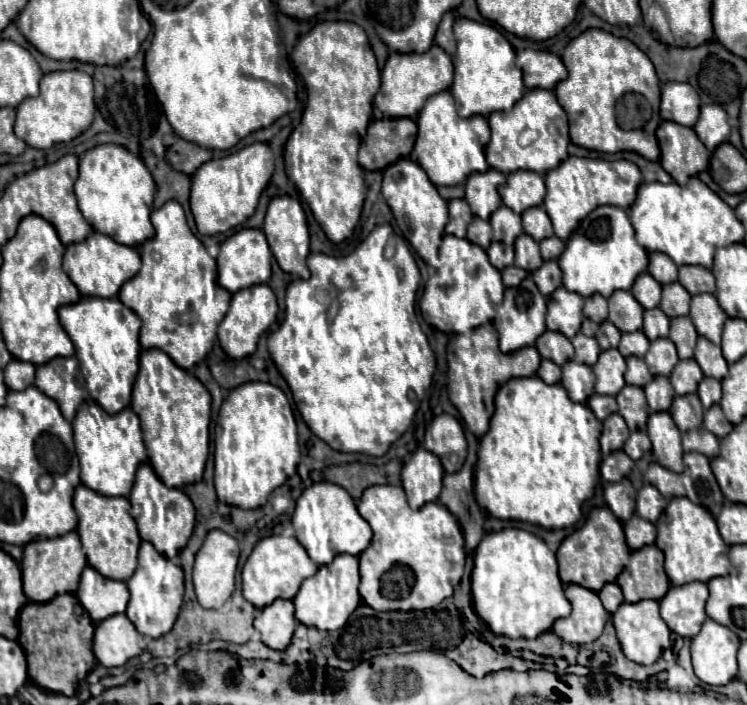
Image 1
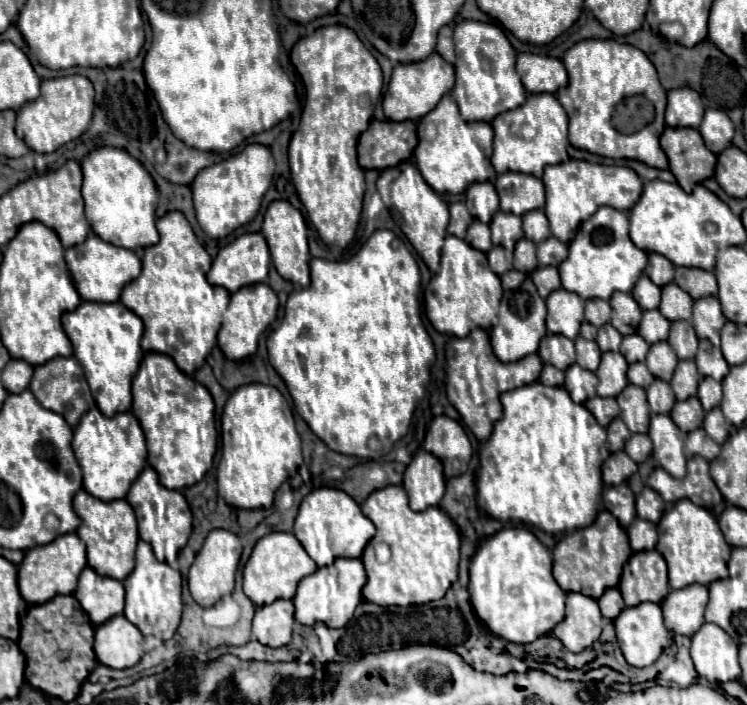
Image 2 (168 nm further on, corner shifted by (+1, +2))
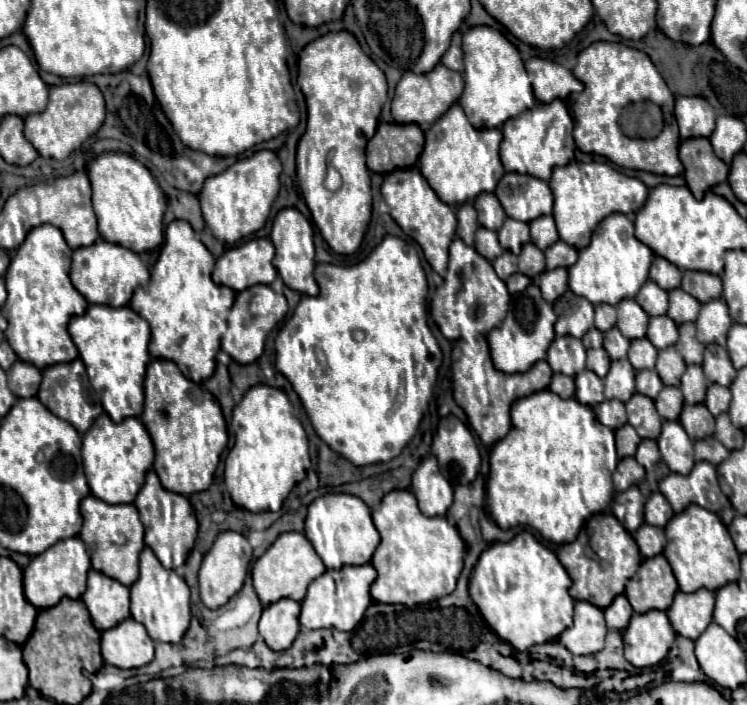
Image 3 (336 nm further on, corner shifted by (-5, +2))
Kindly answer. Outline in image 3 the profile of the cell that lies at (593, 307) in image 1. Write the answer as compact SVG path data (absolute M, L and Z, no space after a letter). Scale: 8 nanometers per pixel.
M608 303L596 305L596 327L604 333L614 325L616 325L616 307L612 307Z

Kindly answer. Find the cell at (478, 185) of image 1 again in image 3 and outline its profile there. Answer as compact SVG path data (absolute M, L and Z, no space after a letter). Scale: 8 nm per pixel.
M480 193L480 197L474 199L476 211L478 211L478 221L482 227L498 231L500 225L506 219L506 213L500 205L500 201L496 201L494 193Z

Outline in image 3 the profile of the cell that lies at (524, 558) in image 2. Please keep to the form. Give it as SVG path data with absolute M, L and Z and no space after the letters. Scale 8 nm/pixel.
M522 531L506 543L492 543L480 555L470 579L470 597L502 641L508 641L516 651L526 651L536 643L554 641L572 625L570 585L572 581L558 557L530 531Z

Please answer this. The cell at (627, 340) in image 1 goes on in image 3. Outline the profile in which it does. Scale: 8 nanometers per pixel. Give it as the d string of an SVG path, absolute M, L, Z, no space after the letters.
M646 337L636 339L636 341L630 343L628 361L632 363L632 367L636 371L640 371L640 369L654 369L656 355L658 355L658 349Z

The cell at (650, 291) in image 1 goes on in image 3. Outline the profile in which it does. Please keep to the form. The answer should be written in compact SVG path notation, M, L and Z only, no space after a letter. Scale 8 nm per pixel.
M648 279L638 291L636 301L640 301L640 307L648 315L664 315L668 309L668 291L660 289L654 281Z

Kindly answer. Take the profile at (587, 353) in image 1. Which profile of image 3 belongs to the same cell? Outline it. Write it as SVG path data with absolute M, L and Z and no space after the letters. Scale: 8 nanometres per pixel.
M588 349L588 359L586 359L586 367L590 371L594 371L598 377L604 377L608 373L610 367L610 357L606 353L606 349Z

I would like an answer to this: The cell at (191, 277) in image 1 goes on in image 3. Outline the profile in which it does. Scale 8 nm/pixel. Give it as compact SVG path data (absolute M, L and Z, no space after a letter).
M172 221L146 289L136 289L130 299L130 307L150 323L150 355L174 361L194 383L202 383L214 373L216 353L236 296L232 289L212 281L214 261L188 221Z

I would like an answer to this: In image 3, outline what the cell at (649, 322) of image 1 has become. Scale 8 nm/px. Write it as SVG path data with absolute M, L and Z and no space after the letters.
M668 315L652 317L652 321L648 325L648 335L646 337L658 349L666 349L666 347L670 347L670 345L674 345L678 341L678 327L676 327L676 323Z

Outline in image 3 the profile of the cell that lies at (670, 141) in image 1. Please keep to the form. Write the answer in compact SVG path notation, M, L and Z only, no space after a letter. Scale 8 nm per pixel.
M706 137L684 139L680 143L680 161L684 165L686 185L696 199L702 199L710 187L726 181L728 177L728 165L714 155Z

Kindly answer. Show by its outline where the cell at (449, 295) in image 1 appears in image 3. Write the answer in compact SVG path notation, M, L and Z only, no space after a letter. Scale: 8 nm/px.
M456 237L450 245L448 273L430 303L430 315L440 327L442 335L450 341L472 341L478 335L486 335L502 323L508 311L508 301L510 293L506 289L506 283L494 273L490 261L482 257L474 247L464 245L464 241Z

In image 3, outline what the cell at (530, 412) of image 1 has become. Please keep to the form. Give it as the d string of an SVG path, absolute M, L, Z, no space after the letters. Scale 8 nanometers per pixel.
M542 389L542 391L536 391L532 395L526 395L526 397L520 397L512 403L512 409L510 409L510 415L512 415L512 429L510 433L500 439L494 447L492 447L492 453L490 453L490 477L488 477L488 487L486 487L486 509L490 513L490 517L498 523L498 527L502 529L508 529L508 527L516 527L516 525L530 525L534 527L544 539L552 541L552 543L568 543L568 541L574 541L580 527L596 513L604 511L610 501L612 501L612 495L614 495L614 487L612 484L612 473L615 471L618 456L615 445L615 433L614 430L609 427L600 425L600 421L596 421L594 413L590 407L586 405L580 405L576 399L562 399L562 397L556 397L556 393L552 393L550 389Z

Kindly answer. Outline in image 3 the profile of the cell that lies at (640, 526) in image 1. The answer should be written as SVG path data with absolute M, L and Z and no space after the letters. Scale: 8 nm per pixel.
M644 523L636 533L634 533L634 539L640 547L640 553L642 557L654 557L656 553L662 553L664 549L664 529L656 529L654 525L648 525Z

